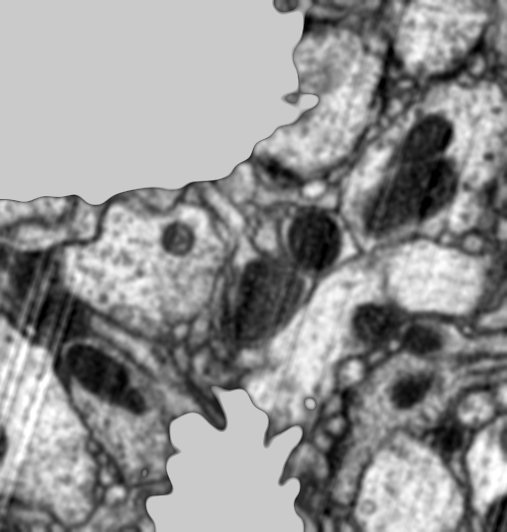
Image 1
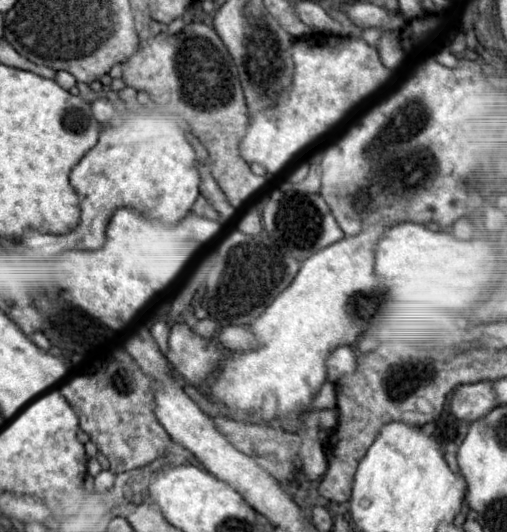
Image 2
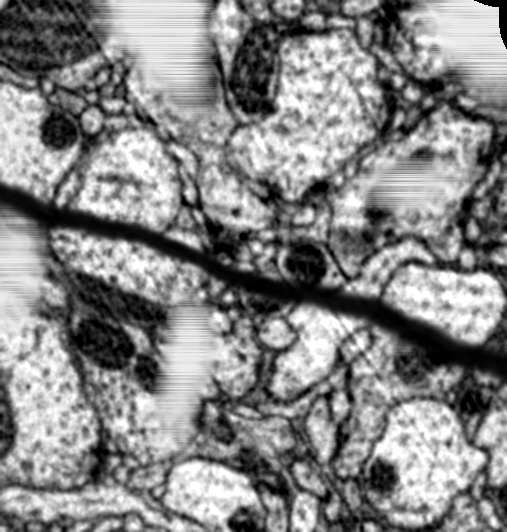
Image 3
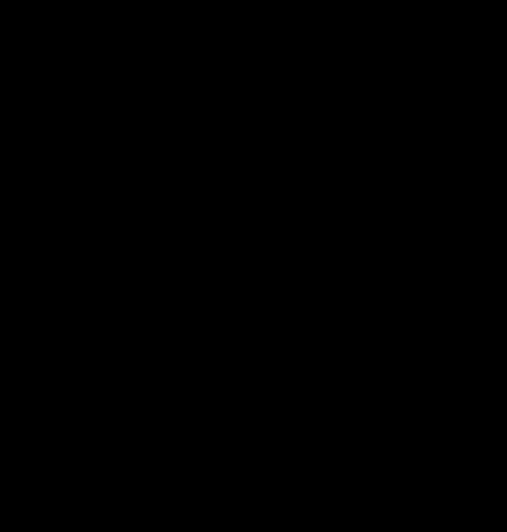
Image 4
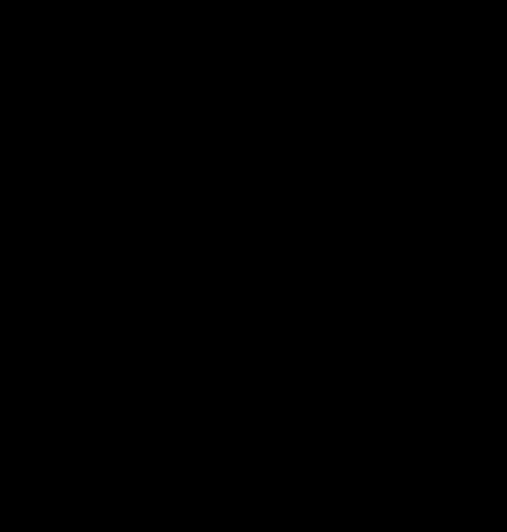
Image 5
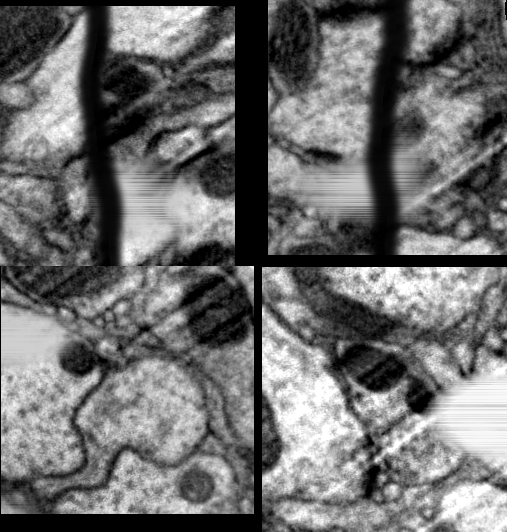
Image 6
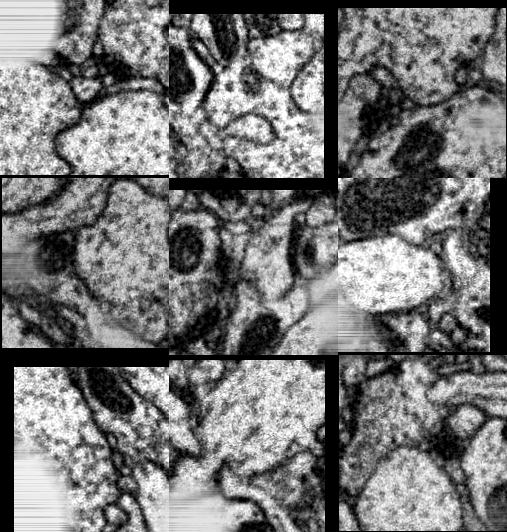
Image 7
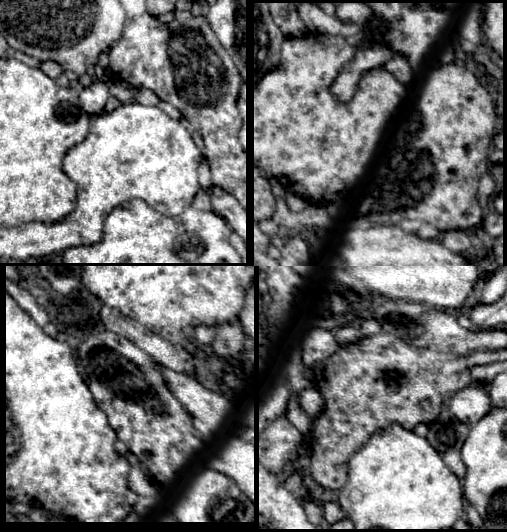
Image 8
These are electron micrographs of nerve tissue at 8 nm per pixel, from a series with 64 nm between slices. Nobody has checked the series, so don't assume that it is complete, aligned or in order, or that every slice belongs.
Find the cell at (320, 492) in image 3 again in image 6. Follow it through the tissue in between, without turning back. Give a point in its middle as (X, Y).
(55, 236)

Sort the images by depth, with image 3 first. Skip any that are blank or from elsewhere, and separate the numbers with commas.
3, 6, 2, 1, 8, 7

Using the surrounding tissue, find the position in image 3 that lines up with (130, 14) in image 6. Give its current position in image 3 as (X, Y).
(424, 302)

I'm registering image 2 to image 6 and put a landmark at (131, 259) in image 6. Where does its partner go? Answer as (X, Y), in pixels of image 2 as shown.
(430, 514)

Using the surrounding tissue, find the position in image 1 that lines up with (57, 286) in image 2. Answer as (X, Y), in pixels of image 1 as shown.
(49, 277)

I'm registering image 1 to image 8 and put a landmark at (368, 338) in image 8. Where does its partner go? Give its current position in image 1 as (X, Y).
(390, 359)

